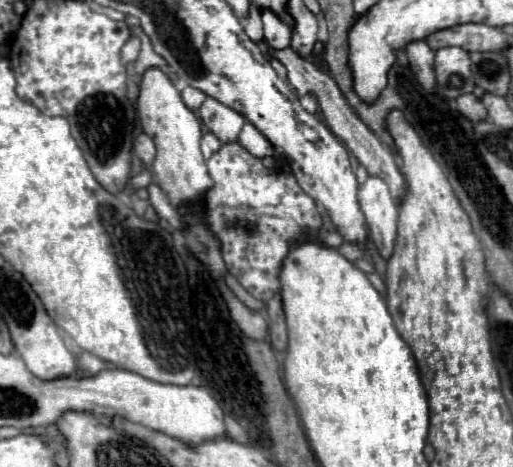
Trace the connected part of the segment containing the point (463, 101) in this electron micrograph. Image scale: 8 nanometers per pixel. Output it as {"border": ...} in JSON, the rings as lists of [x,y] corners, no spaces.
{"border":[[[461,94],[461,96],[455,100],[455,104],[457,104],[457,110],[459,110],[465,118],[469,118],[471,122],[479,122],[479,120],[483,120],[483,118],[487,116],[481,100],[475,98],[473,94]]]}

